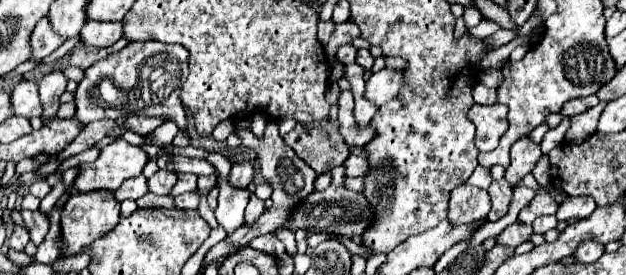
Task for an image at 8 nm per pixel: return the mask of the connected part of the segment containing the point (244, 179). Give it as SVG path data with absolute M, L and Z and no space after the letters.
M236 161L232 163L232 171L230 171L230 183L234 187L248 187L252 183L254 177L254 167L250 161Z

